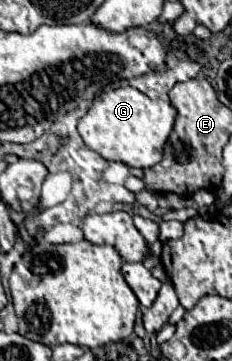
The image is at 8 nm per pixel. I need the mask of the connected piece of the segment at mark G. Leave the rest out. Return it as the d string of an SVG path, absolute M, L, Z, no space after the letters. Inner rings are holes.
M119 87L95 97L87 115L79 121L79 135L85 145L107 161L121 161L129 167L153 167L161 161L163 145L175 123L175 107L163 99L149 99L135 87Z

